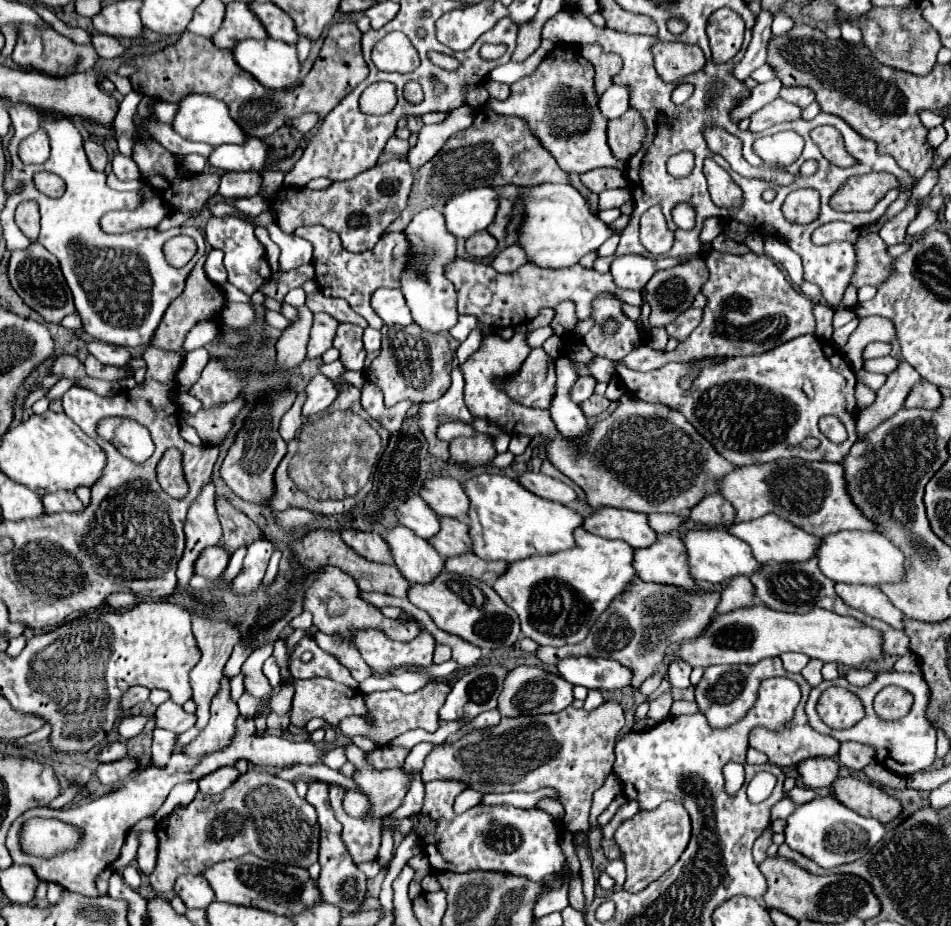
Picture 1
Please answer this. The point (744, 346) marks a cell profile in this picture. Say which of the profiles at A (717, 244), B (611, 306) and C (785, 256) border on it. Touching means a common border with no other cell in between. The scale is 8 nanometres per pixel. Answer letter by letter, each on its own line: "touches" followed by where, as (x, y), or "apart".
A: touches (731, 253)
B: touches (645, 371)
C: touches (789, 279)

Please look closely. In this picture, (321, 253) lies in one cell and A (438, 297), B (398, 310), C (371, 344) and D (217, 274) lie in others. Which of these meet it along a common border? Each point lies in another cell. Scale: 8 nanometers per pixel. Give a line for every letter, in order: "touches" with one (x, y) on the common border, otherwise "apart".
A: touches (408, 259)
B: touches (371, 304)
C: touches (374, 328)
D: apart

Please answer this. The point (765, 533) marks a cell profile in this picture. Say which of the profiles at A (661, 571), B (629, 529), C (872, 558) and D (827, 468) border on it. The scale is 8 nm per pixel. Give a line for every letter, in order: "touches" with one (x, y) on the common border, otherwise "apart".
A: apart
B: apart
C: touches (819, 547)
D: touches (781, 519)

